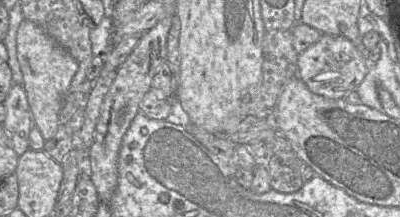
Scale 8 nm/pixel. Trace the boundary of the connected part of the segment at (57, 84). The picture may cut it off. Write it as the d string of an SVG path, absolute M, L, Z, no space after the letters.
M23 19L17 31L16 52L33 125L47 141L57 132L59 113L78 64L70 53L50 38L41 27L26 19Z

